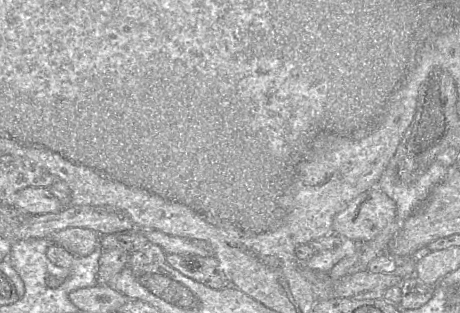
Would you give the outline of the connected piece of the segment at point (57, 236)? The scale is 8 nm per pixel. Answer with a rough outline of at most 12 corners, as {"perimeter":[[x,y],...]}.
{"perimeter":[[68,228],[51,237],[76,257],[90,255],[98,244],[95,231]]}

